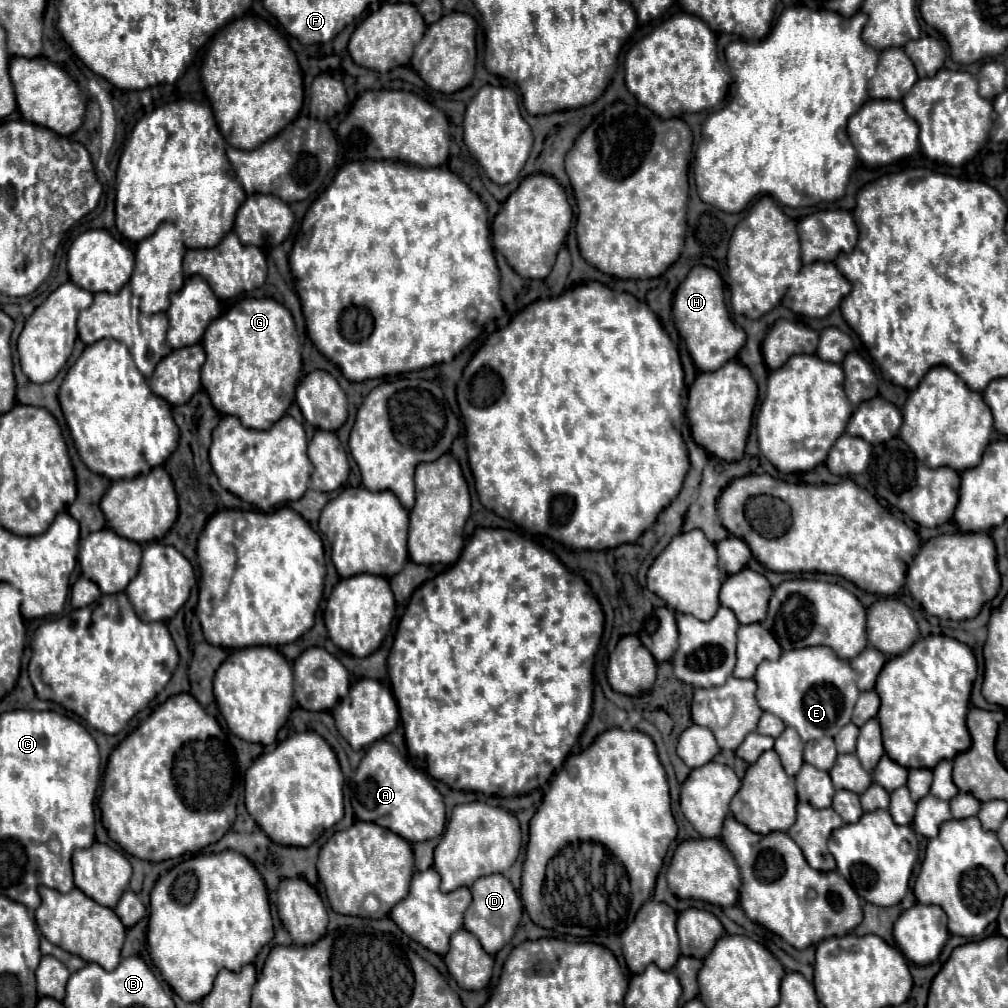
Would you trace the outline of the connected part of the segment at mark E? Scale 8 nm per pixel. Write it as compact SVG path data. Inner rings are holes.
M830 647L794 649L782 653L778 661L762 661L756 671L756 683L760 709L794 727L804 741L814 741L824 735L834 737L846 723L850 723L854 703L860 695L856 687L856 671L848 661L834 655Z

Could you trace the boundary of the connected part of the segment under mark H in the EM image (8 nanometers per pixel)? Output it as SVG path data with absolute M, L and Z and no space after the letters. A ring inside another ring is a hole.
M704 265L690 269L686 279L674 293L672 317L680 331L680 337L686 341L686 347L696 363L698 371L716 371L722 363L734 359L746 341L742 327L736 327L730 319L730 313L724 303L724 283L720 275Z

